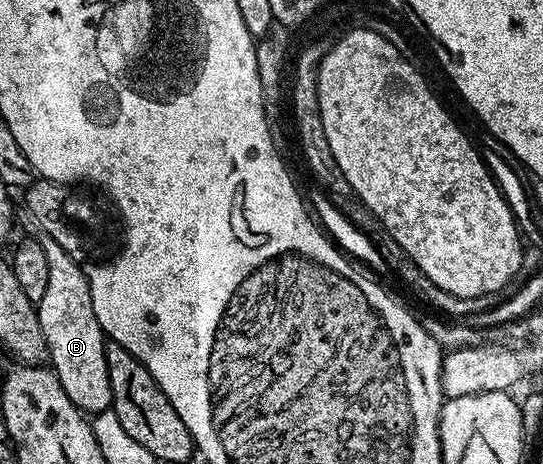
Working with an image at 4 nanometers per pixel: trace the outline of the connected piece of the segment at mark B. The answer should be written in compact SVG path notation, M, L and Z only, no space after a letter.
M41 233L39 240L43 255L47 255L47 291L35 304L39 327L43 327L48 364L56 373L63 391L67 391L67 399L71 399L77 409L86 415L99 414L112 406L113 396L105 354L107 338L99 319L95 319L89 281L84 268L71 259L51 235Z

